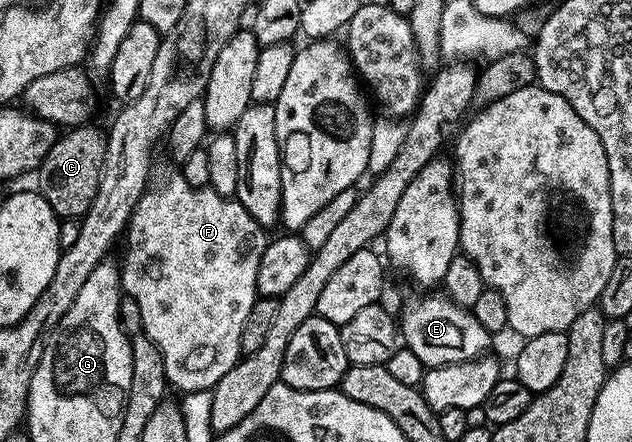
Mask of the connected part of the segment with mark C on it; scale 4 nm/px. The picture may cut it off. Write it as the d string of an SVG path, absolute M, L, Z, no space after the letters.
M81 125L62 133L66 135L59 134L55 138L52 149L48 149L44 161L38 166L37 190L42 192L48 205L52 205L59 220L78 219L85 215L100 189L102 166L106 160L107 136L103 132L101 135L92 126Z

